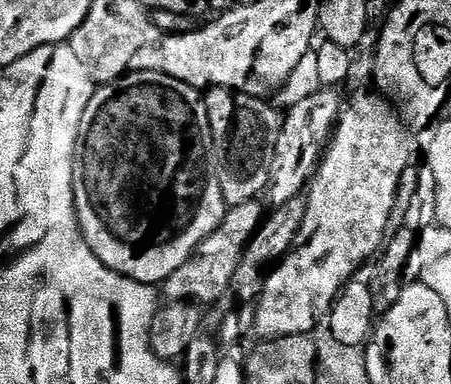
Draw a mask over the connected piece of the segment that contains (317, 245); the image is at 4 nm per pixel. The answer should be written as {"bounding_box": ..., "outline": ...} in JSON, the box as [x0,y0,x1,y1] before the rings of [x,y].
{"bounding_box":[253,91,412,338],"outline":[[[366,91],[354,94],[350,104],[348,100],[343,107],[328,141],[328,147],[309,181],[308,191],[304,196],[306,213],[298,236],[294,239],[294,245],[273,265],[266,283],[260,289],[254,309],[253,331],[259,332],[262,338],[313,332],[315,325],[331,311],[340,293],[346,288],[345,284],[353,278],[354,271],[366,259],[369,261],[387,239],[386,227],[392,214],[392,206],[396,202],[400,178],[404,170],[412,164],[409,140],[411,137],[406,125],[394,111],[394,105],[383,95]]]}

